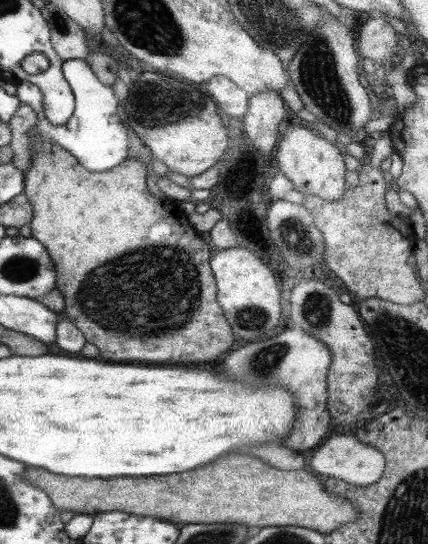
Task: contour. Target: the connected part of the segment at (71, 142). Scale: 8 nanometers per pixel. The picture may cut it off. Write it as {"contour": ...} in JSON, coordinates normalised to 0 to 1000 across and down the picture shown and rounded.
{"contour":[[[161,108],[143,116],[143,132],[159,151],[173,176],[168,211],[145,230],[117,230],[98,197],[98,173],[82,156],[65,149],[37,153],[37,180],[61,189],[84,208],[79,233],[65,241],[72,254],[93,254],[138,267],[166,281],[168,289],[206,314],[241,316],[276,303],[301,289],[297,276],[294,237],[271,210],[276,189],[257,158],[238,156],[213,123],[189,108]]]}

